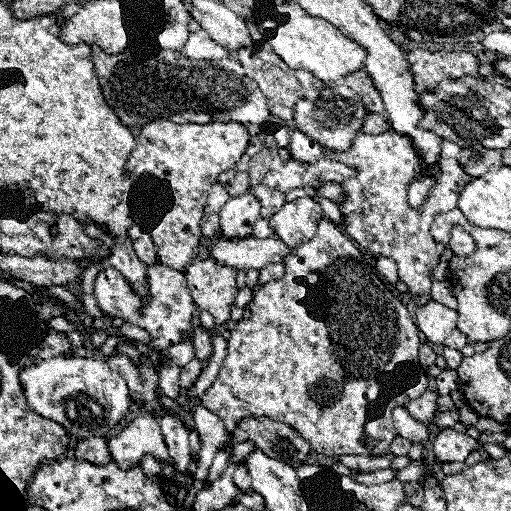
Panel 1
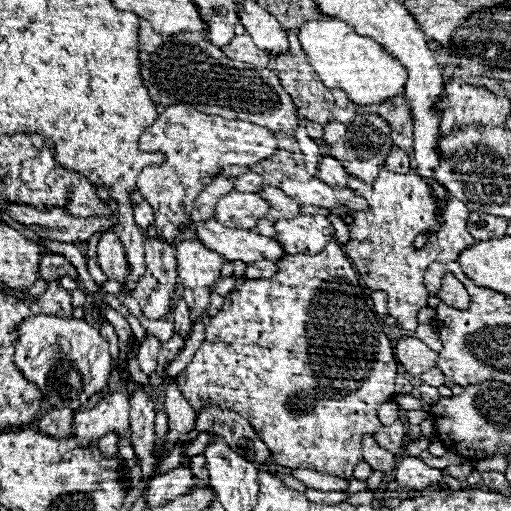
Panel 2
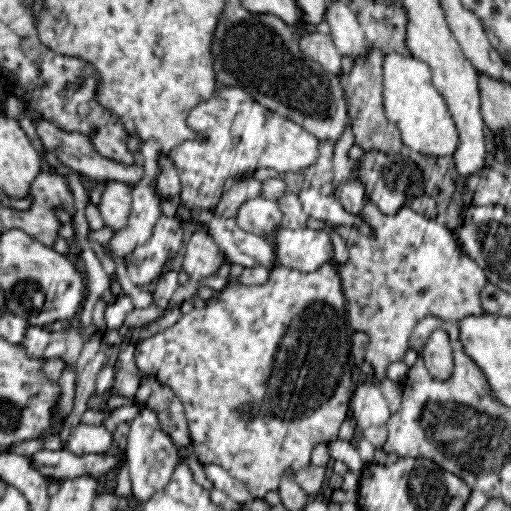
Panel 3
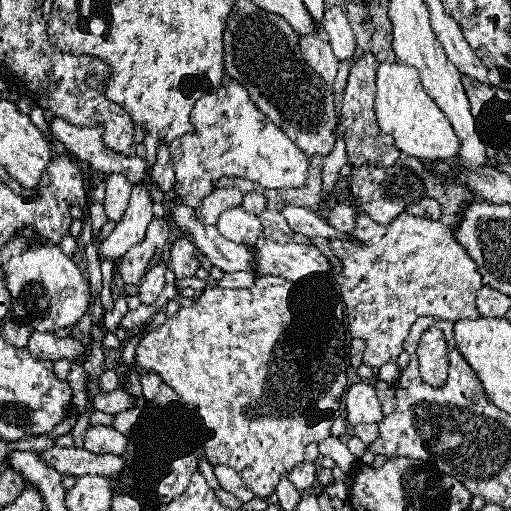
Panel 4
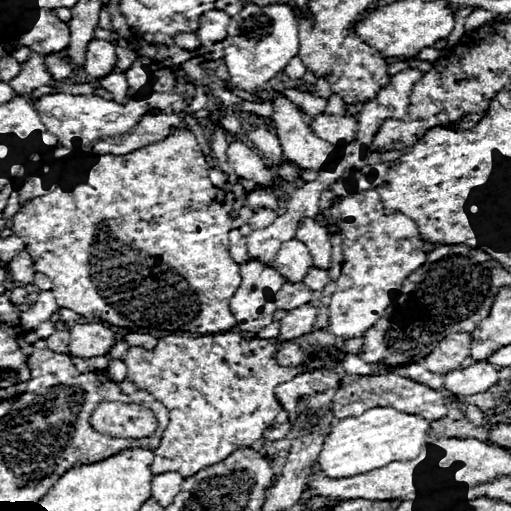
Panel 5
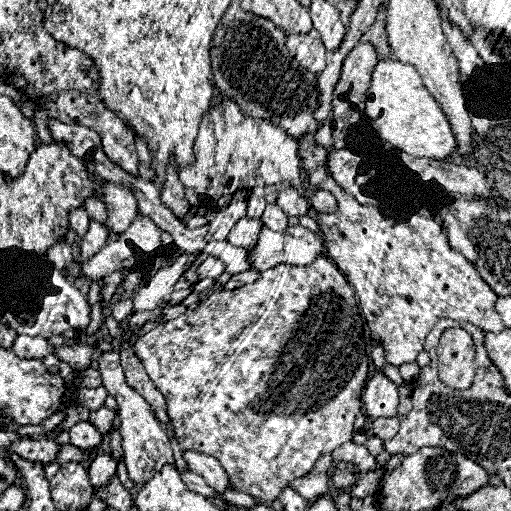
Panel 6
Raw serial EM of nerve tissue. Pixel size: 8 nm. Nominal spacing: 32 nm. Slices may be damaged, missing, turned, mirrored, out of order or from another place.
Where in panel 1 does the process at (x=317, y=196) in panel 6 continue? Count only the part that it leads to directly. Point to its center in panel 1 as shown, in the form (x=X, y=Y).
(x=304, y=149)

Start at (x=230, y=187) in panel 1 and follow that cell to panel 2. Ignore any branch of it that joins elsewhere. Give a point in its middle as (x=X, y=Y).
(x=246, y=183)

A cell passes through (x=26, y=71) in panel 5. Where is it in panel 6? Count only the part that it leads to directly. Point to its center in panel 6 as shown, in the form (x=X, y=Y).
(x=114, y=495)

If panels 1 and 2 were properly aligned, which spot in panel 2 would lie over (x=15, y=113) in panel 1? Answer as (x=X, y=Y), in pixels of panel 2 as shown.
(x=46, y=56)

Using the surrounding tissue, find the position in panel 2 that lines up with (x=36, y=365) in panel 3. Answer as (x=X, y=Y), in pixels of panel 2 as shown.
(x=90, y=447)

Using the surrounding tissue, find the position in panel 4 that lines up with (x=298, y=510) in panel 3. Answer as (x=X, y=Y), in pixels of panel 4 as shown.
(x=292, y=505)

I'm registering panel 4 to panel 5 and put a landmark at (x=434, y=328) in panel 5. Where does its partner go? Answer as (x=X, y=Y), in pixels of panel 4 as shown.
(x=297, y=73)

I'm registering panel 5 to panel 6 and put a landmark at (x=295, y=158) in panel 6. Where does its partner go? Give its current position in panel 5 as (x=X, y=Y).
(x=344, y=334)

